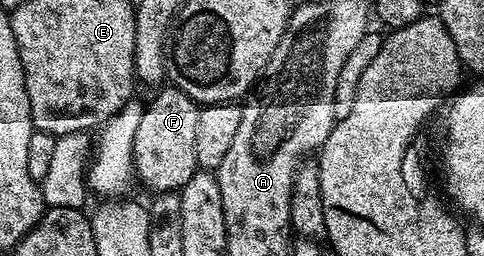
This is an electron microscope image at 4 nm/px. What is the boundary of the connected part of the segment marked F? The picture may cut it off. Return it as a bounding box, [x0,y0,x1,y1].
[134,86,201,193]

